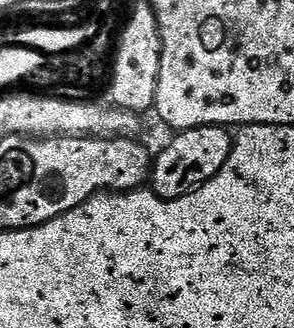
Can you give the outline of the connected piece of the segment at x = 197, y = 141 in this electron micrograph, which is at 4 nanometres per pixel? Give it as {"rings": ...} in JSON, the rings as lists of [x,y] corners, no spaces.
{"rings":[[[196,127],[195,129],[187,129],[186,131],[178,131],[172,136],[174,139],[162,149],[161,152],[156,152],[153,161],[153,170],[151,172],[151,190],[153,194],[159,196],[160,199],[178,199],[184,195],[191,195],[196,193],[199,188],[205,183],[212,183],[220,176],[223,165],[227,165],[227,157],[231,157],[231,149],[233,148],[234,136],[230,134],[224,127]]]}

